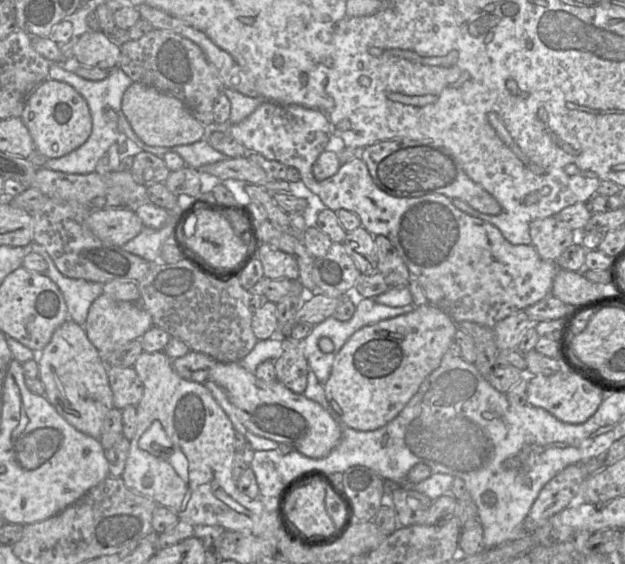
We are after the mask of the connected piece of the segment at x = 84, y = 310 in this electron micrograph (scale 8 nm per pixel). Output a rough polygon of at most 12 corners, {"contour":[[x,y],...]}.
{"contour":[[31,242],[47,263],[45,275],[60,289],[68,319],[84,326],[103,284],[64,276],[46,249]]}

